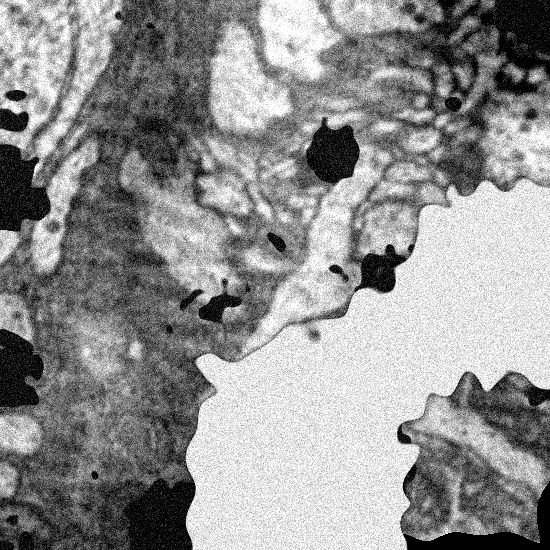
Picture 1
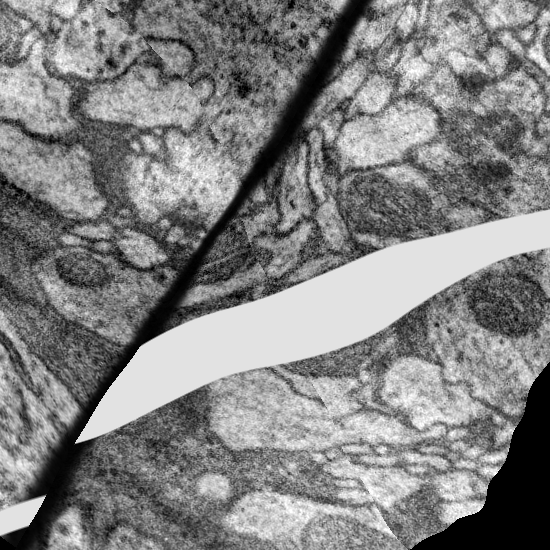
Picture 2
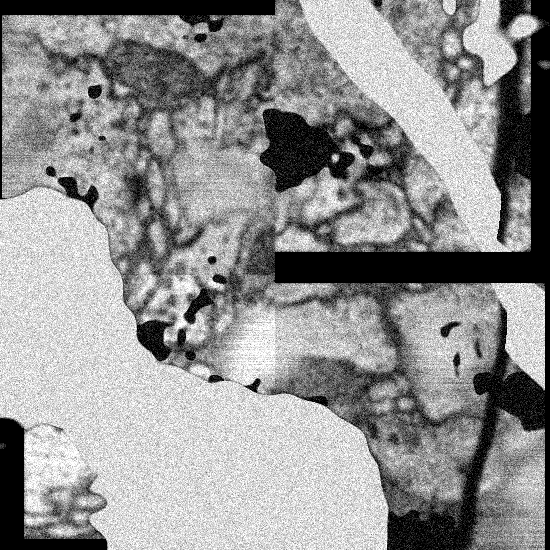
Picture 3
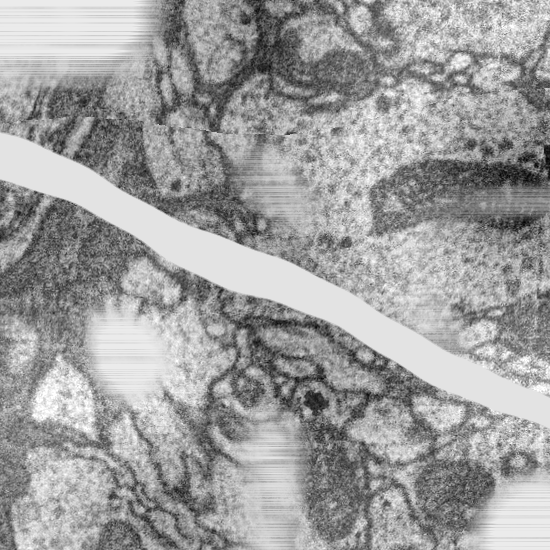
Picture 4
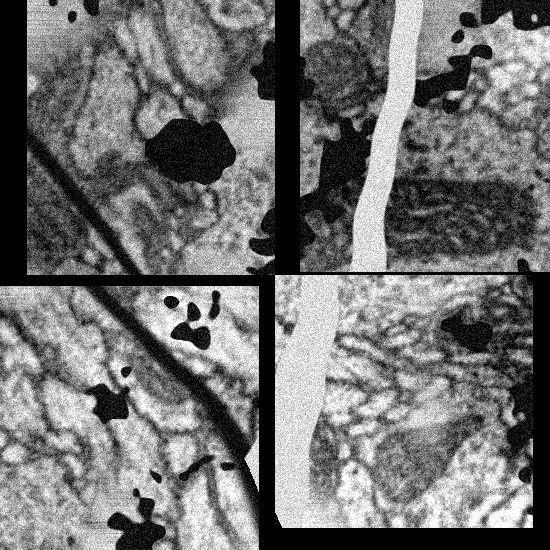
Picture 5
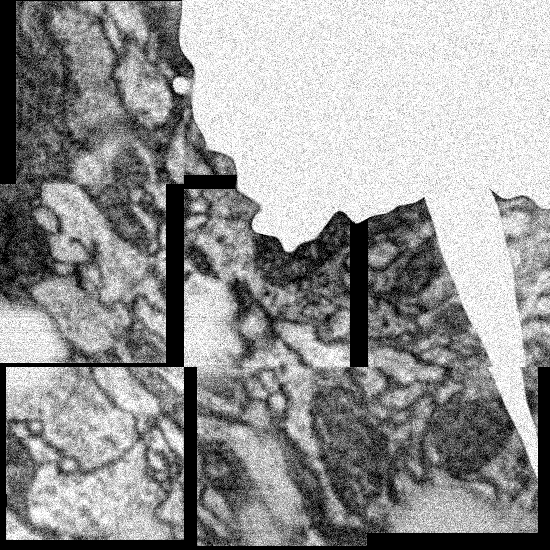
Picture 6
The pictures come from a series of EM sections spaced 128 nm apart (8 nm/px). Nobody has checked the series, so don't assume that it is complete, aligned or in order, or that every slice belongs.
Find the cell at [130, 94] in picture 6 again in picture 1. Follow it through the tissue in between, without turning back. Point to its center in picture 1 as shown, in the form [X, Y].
[224, 190]

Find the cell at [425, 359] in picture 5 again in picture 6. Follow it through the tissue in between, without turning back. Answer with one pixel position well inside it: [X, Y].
[439, 356]

